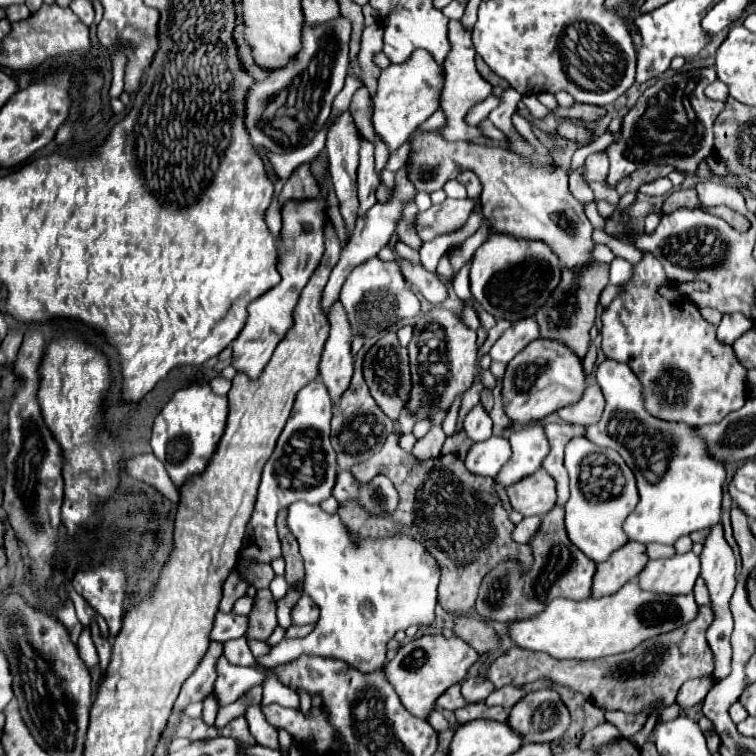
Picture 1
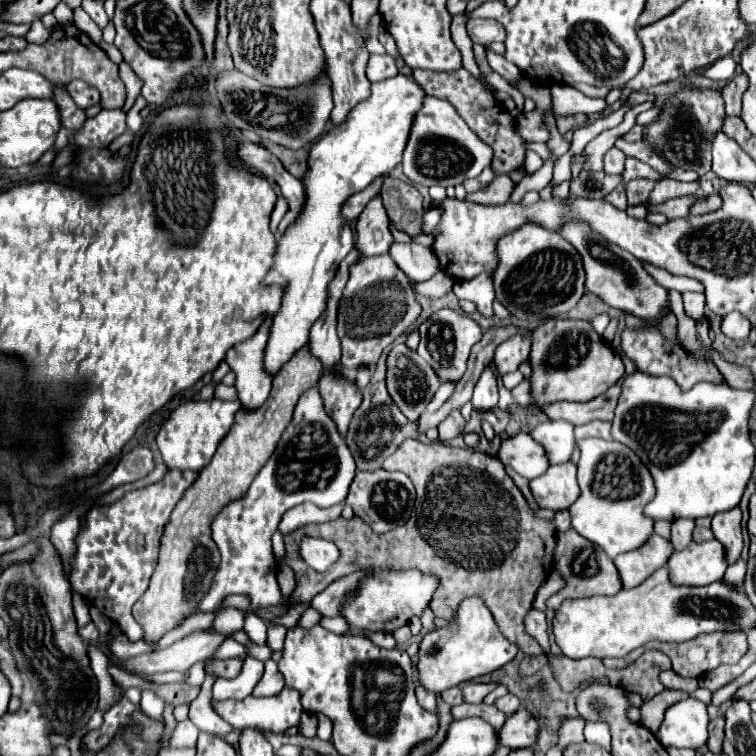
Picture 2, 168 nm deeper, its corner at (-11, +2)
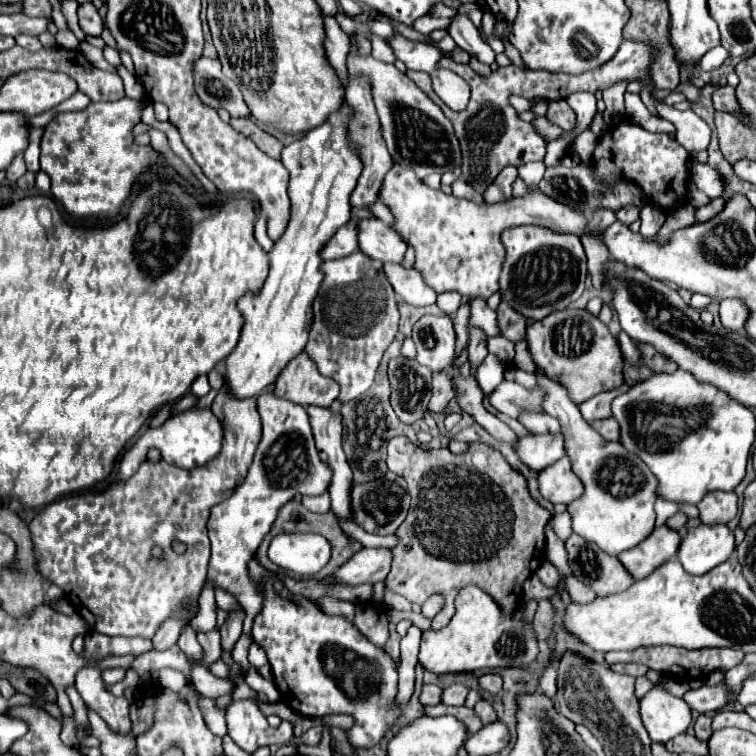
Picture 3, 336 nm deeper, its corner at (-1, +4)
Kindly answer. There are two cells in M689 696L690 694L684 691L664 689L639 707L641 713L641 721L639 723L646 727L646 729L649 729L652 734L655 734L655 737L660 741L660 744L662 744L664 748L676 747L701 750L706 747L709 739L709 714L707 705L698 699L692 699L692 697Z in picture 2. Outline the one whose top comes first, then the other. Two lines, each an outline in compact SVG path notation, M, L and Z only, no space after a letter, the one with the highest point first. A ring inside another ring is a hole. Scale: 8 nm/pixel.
M675 689L660 691L660 693L654 695L652 699L648 699L648 702L639 707L641 713L641 721L639 723L649 729L652 734L655 734L662 723L665 710L680 700L688 699L689 696L689 693Z
M683 699L665 710L655 737L664 748L701 750L709 739L707 705L698 699Z

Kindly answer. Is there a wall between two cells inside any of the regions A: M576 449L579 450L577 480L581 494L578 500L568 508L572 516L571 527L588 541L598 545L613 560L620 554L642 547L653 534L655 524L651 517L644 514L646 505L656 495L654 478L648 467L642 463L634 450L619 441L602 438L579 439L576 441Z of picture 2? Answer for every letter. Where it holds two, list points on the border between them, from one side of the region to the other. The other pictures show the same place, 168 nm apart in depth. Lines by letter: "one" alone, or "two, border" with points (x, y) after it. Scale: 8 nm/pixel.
A: one

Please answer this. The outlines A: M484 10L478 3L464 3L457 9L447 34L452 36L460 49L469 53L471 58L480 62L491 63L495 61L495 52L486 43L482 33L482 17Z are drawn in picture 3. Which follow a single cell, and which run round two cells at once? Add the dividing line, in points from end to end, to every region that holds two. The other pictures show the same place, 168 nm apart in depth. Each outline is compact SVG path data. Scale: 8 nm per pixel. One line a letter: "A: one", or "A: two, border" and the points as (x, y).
A: two, border (457, 14), (463, 13), (471, 21), (479, 36), (485, 42)

